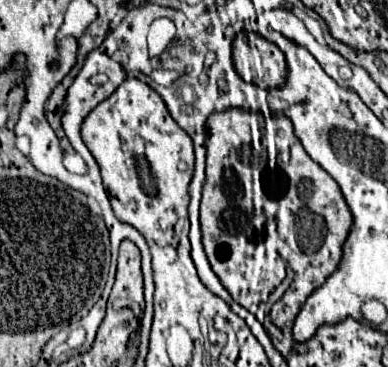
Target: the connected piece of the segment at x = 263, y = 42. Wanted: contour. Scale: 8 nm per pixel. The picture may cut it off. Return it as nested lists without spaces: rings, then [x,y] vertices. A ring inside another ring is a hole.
[[[242,31],[232,41],[232,61],[246,83],[280,87],[284,83],[284,53],[258,33]]]

